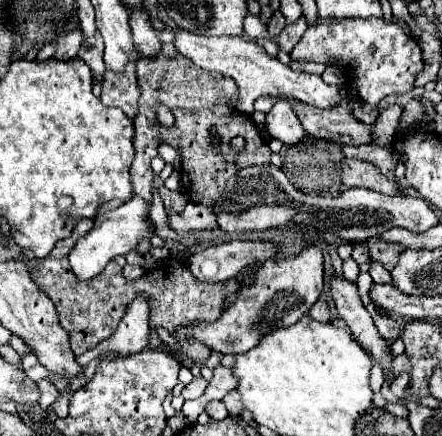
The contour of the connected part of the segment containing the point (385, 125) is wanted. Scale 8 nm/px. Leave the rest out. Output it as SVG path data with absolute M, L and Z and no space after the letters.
M398 104L386 106L386 110L380 114L380 120L376 122L376 126L373 128L373 145L389 146L393 143L390 140L393 140L396 134L400 114L402 114L402 106L398 106Z

